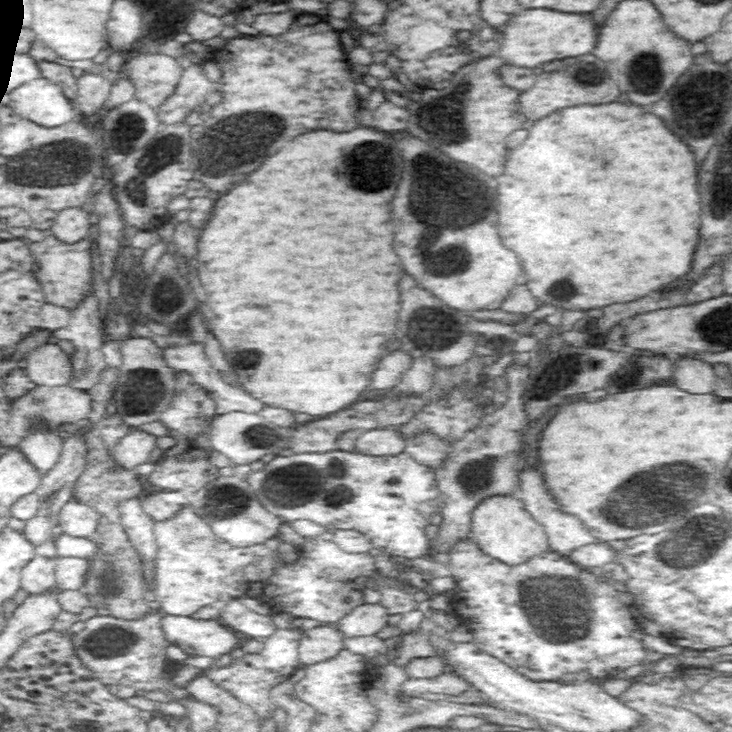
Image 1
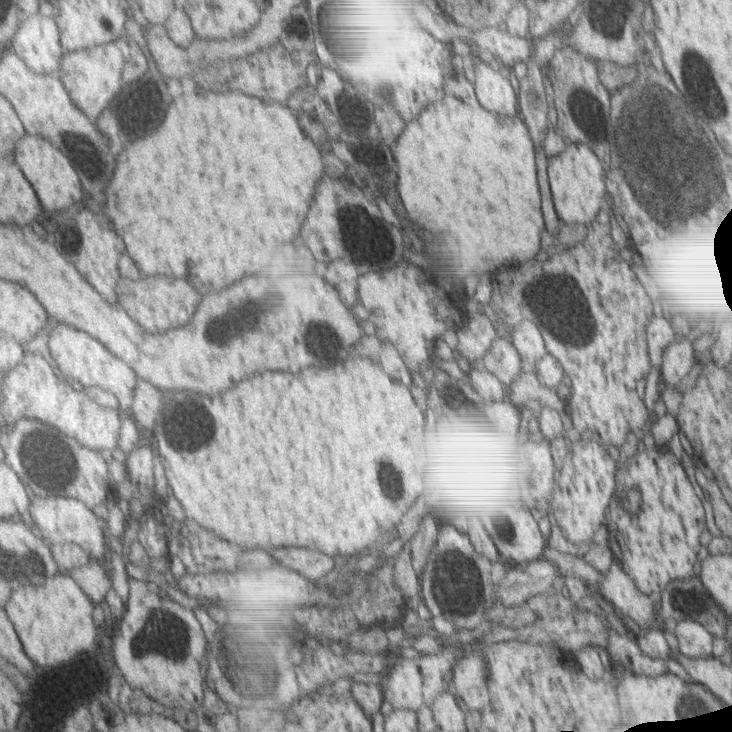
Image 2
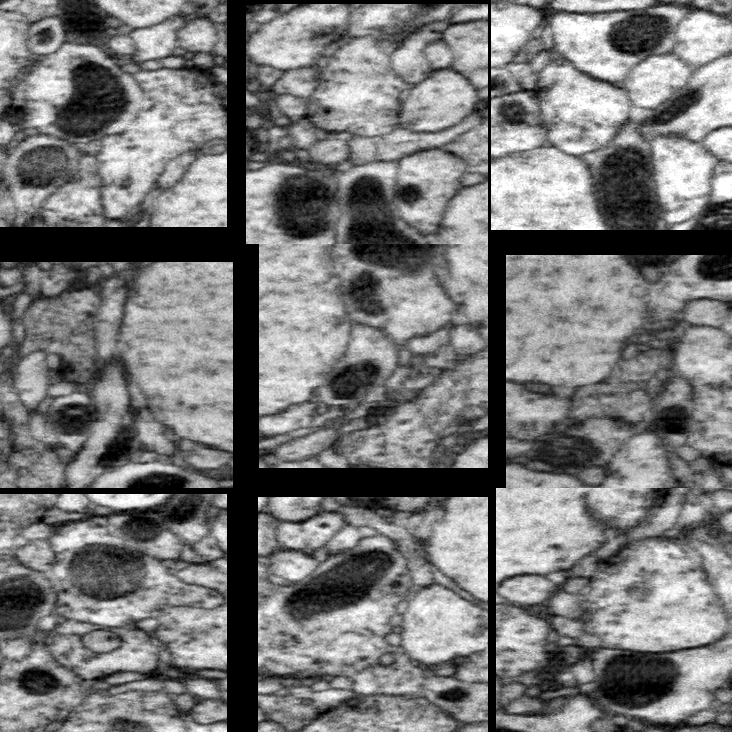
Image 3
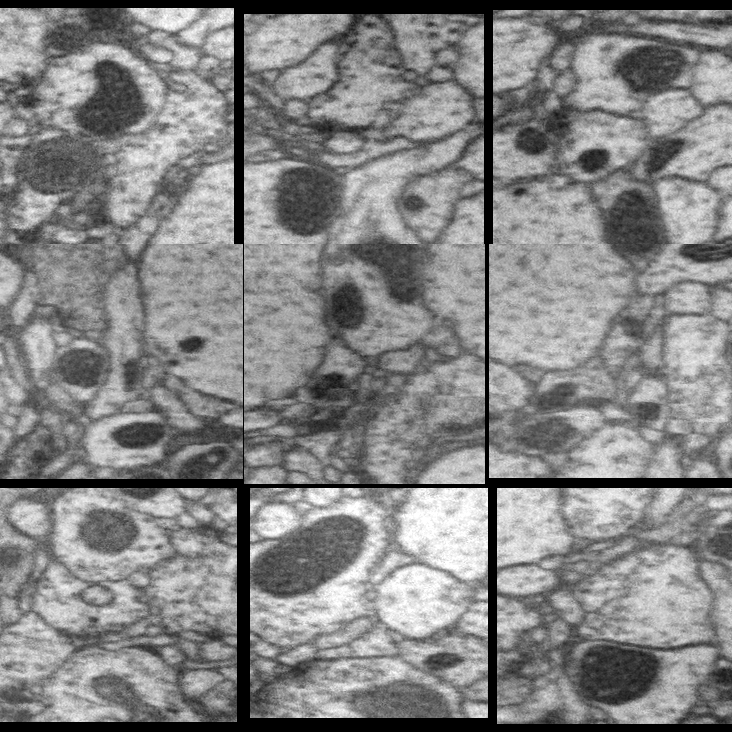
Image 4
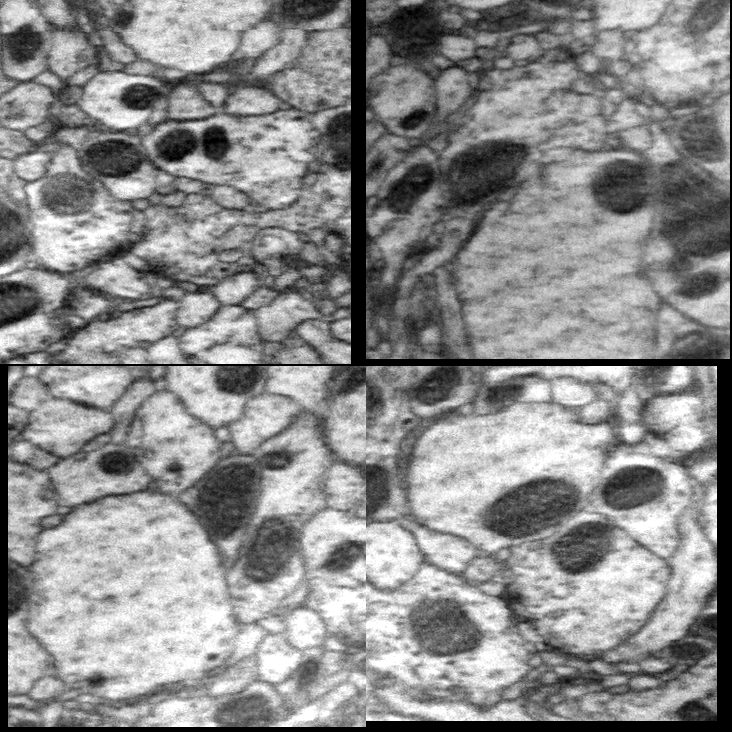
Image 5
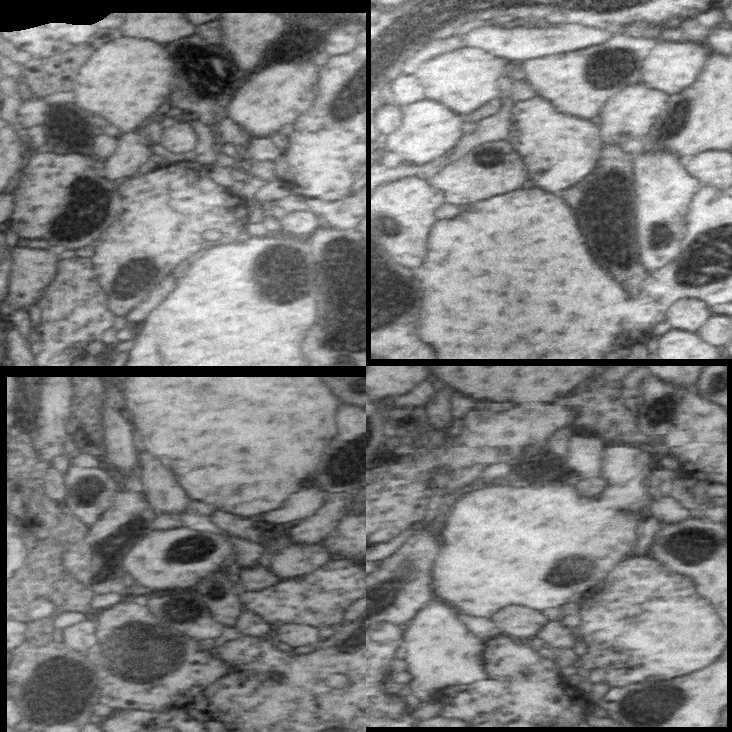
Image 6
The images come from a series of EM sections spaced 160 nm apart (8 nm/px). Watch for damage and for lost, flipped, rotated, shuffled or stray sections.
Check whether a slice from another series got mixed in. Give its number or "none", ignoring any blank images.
none

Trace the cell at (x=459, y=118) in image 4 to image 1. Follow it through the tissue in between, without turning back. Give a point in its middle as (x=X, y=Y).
(x=534, y=37)

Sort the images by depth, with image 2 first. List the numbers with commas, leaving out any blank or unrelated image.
2, 4, 3, 6, 5, 1

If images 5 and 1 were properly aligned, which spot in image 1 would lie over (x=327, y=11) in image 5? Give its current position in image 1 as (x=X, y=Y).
(x=447, y=358)

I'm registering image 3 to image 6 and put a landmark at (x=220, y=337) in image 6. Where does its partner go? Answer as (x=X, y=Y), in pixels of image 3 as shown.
(x=225, y=272)

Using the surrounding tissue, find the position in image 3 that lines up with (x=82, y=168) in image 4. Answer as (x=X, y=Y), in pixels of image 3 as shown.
(x=64, y=174)

